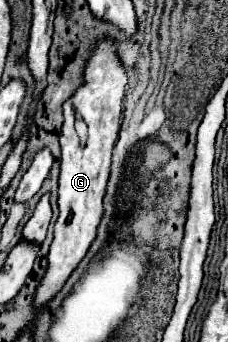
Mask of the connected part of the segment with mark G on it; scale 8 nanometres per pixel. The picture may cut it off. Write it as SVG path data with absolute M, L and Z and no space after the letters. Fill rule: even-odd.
M102 41L102 45L96 47L96 51L90 55L90 61L86 63L84 73L86 73L86 85L82 85L76 91L76 95L64 103L64 125L60 133L62 159L60 159L60 181L58 181L60 217L54 225L54 241L48 253L48 269L40 285L36 287L32 299L36 309L44 309L64 287L72 271L78 267L78 263L84 259L90 245L94 243L98 225L104 215L104 195L110 179L112 153L120 131L122 97L126 93L128 77L118 57L114 55L114 45L110 41ZM78 115L88 125L88 145L84 149L80 149L74 129L74 119Z

